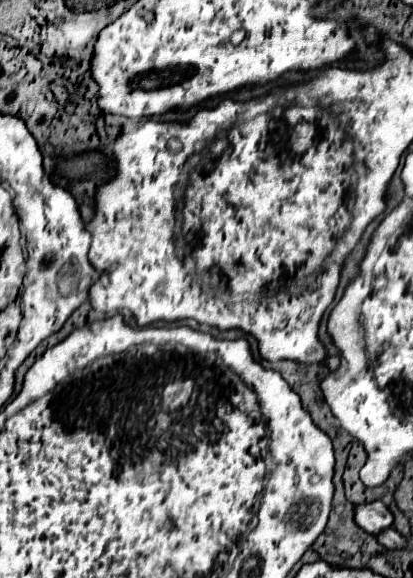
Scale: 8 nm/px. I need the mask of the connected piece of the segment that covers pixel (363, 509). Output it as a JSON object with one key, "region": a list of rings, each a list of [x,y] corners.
{"region":[[[371,501],[371,503],[363,503],[355,507],[355,523],[359,523],[363,531],[375,535],[391,527],[393,515],[383,501]]]}

